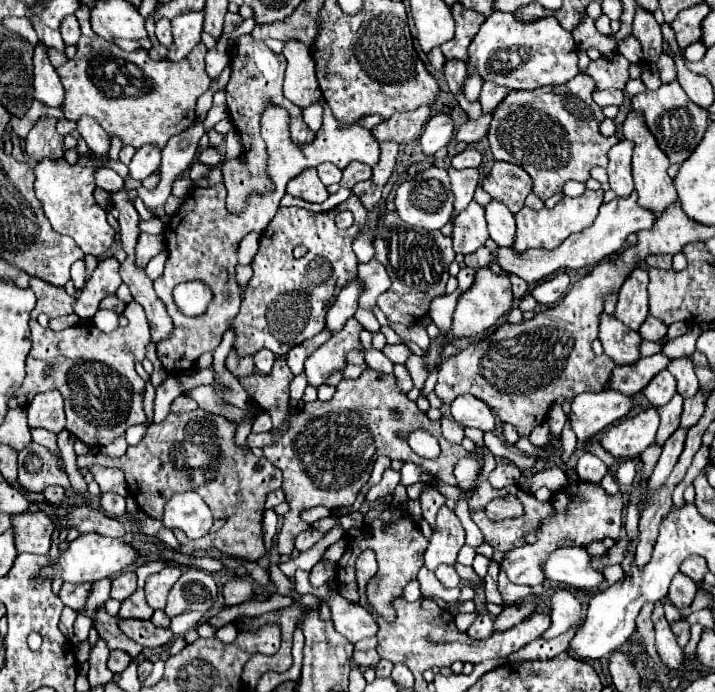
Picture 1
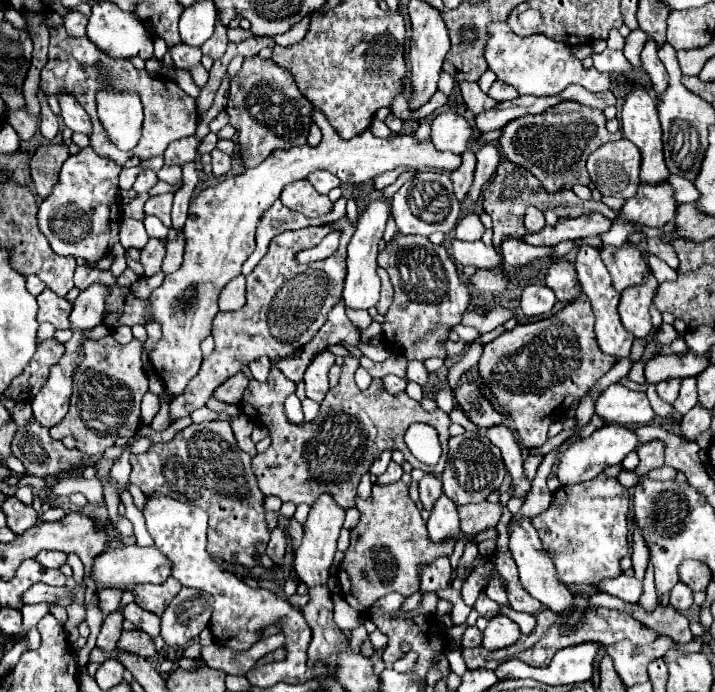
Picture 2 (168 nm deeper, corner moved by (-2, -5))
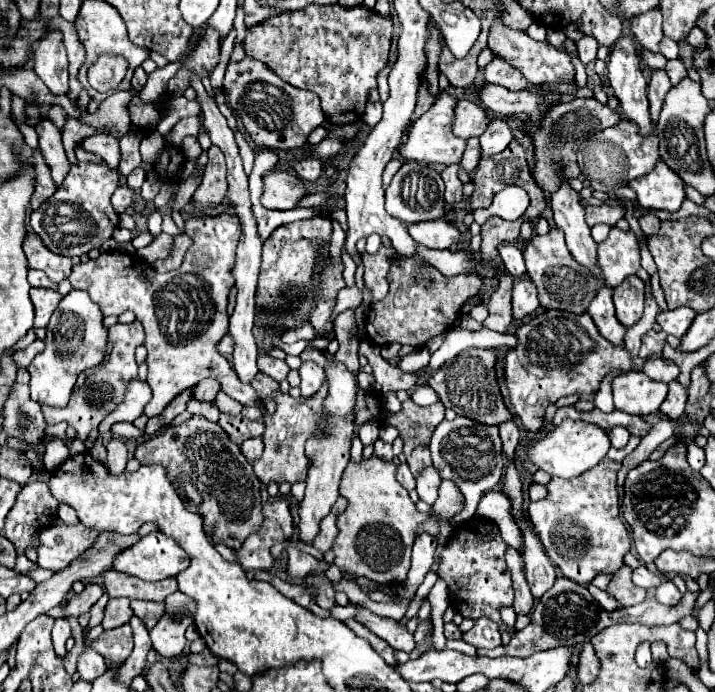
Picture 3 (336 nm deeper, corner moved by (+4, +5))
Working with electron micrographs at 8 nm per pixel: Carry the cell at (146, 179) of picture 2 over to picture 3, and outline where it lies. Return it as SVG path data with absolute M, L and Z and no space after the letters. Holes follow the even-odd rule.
M137 166L129 176L127 176L127 186L131 188L131 190L139 190L141 188L141 184L145 182L145 170L141 168L141 166Z

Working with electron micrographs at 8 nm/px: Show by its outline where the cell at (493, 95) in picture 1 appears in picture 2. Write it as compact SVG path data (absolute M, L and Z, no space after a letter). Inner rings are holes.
M495 80L493 86L489 88L489 96L493 96L497 102L503 102L503 100L517 98L519 92L515 88L509 88L509 84L501 84L501 80Z

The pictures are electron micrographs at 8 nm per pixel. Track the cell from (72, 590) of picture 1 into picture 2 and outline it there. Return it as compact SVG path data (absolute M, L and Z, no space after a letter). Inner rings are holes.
M33 584L25 596L21 596L23 604L37 604L37 602L57 602L59 598L71 598L73 600L73 592L67 586L61 588L53 588L53 586L45 586L45 584Z

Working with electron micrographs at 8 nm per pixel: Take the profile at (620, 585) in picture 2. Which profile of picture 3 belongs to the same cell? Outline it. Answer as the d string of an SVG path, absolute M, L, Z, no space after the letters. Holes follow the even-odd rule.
M639 566L633 570L633 582L635 586L641 586L641 588L657 588L661 582L665 582L665 578L651 574L645 566Z

